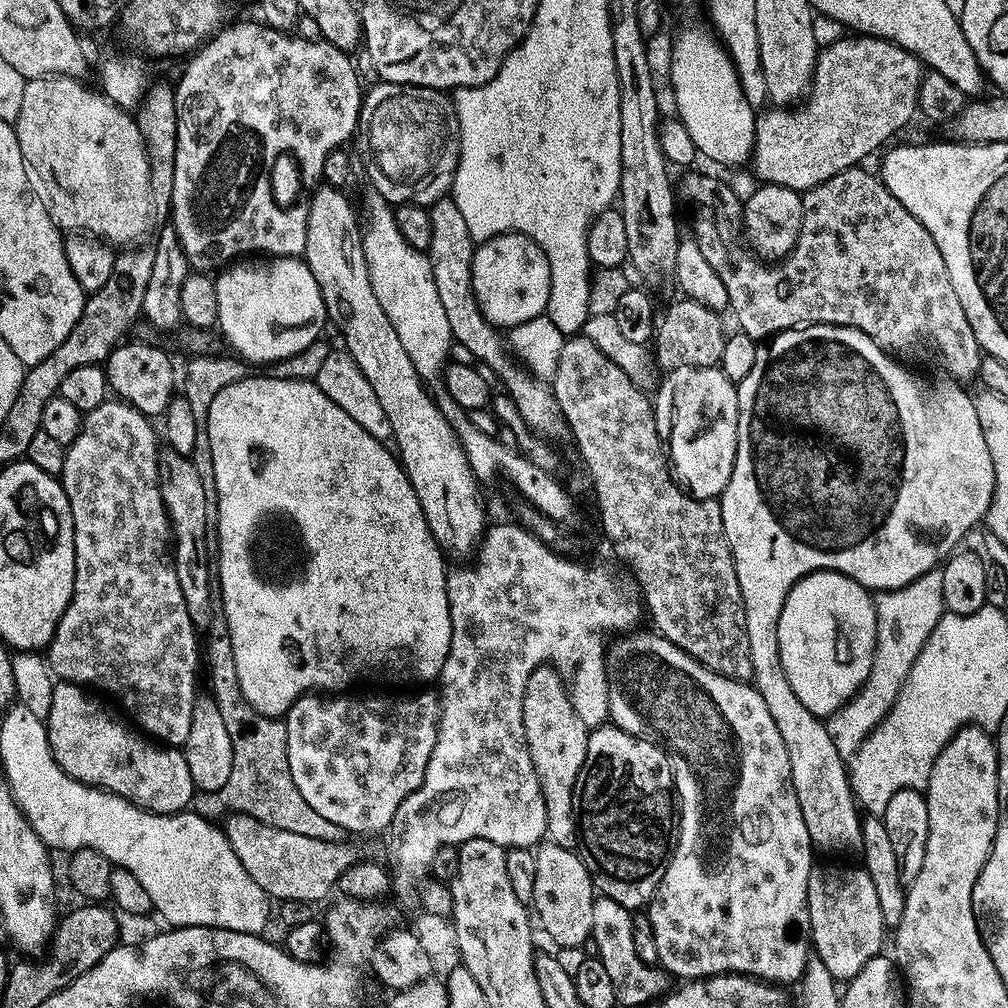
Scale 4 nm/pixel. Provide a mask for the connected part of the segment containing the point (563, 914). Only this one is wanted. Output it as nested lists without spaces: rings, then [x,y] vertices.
[[[544,842],[535,849],[536,873],[534,874],[534,912],[540,915],[540,924],[548,931],[548,936],[556,944],[564,948],[576,948],[579,944],[588,944],[592,935],[594,922],[594,902],[598,898],[594,891],[592,875],[588,868],[573,849],[563,848],[553,842]]]

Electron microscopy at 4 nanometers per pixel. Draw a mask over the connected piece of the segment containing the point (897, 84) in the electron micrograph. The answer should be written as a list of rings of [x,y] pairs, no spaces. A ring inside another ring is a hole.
[[[877,36],[849,37],[819,49],[812,89],[801,108],[772,106],[769,112],[757,115],[750,161],[757,181],[786,186],[803,194],[839,172],[857,167],[875,148],[883,149],[889,143],[887,140],[899,128],[906,127],[912,115],[917,115],[920,59]]]

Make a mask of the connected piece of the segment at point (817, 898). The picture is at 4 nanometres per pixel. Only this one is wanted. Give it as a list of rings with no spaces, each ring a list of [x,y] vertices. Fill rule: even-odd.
[[[842,866],[813,867],[807,880],[807,904],[811,918],[812,941],[815,953],[826,964],[832,977],[838,982],[847,982],[861,972],[870,958],[882,951],[882,940],[886,935],[881,903],[875,893],[874,882],[863,867],[844,868]]]

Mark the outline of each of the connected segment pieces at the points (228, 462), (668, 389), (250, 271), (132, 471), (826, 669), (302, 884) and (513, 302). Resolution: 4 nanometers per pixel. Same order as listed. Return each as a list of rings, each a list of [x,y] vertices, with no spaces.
[[[249,374],[244,380],[236,381],[232,385],[226,386],[218,391],[217,397],[210,404],[208,414],[208,430],[210,438],[210,451],[213,458],[210,461],[212,467],[212,480],[210,476],[210,484],[214,489],[214,540],[220,543],[220,560],[215,561],[214,568],[218,573],[218,600],[224,603],[224,620],[228,623],[228,640],[234,658],[234,666],[236,667],[236,677],[238,678],[238,686],[242,690],[242,694],[246,698],[246,702],[250,706],[254,706],[256,712],[262,713],[264,716],[280,718],[287,713],[298,697],[305,694],[336,694],[347,684],[352,684],[355,680],[360,680],[363,676],[368,676],[371,672],[381,672],[384,676],[393,676],[396,680],[433,680],[435,681],[440,675],[440,671],[444,668],[446,658],[450,654],[450,638],[452,637],[452,623],[450,622],[450,606],[448,605],[448,578],[446,575],[446,567],[444,568],[445,553],[437,544],[430,526],[426,522],[426,518],[422,514],[422,506],[418,502],[418,498],[414,494],[414,490],[408,481],[408,475],[405,474],[403,468],[400,467],[400,461],[391,451],[387,452],[385,445],[379,440],[375,440],[370,434],[366,434],[366,430],[362,430],[362,426],[358,426],[358,422],[354,422],[354,418],[350,418],[350,414],[346,414],[346,410],[342,410],[342,406],[334,406],[334,402],[330,402],[330,398],[326,398],[326,394],[322,394],[322,390],[311,379],[308,380],[279,380],[276,376],[255,376]]]
[[[686,366],[674,368],[660,384],[656,396],[654,392],[654,411],[657,417],[668,416],[666,424],[666,452],[670,457],[670,468],[675,479],[695,500],[714,500],[730,482],[734,470],[734,458],[738,446],[738,394],[736,384],[719,367],[699,368]]]
[[[295,256],[240,258],[215,277],[216,319],[231,350],[249,365],[276,364],[304,352],[329,323],[322,290],[303,259]]]
[[[109,398],[94,410],[90,410],[81,419],[79,434],[74,438],[72,444],[67,445],[64,453],[64,465],[58,479],[64,485],[64,493],[70,502],[70,510],[74,518],[74,550],[76,551],[74,594],[56,627],[56,636],[47,646],[46,659],[52,667],[53,677],[69,684],[91,686],[93,689],[101,688],[102,691],[109,692],[122,707],[128,708],[129,714],[133,716],[131,719],[149,737],[168,746],[183,746],[188,741],[190,726],[196,713],[198,699],[196,687],[200,684],[200,674],[202,678],[202,648],[200,652],[200,644],[196,641],[198,630],[192,625],[192,619],[186,610],[186,598],[182,598],[182,586],[178,586],[178,574],[172,561],[174,555],[172,523],[168,520],[168,512],[164,508],[162,490],[160,489],[162,448],[156,445],[158,432],[157,429],[156,432],[152,429],[152,424],[153,421],[141,414],[137,408],[130,407],[119,398]]]
[[[809,572],[796,582],[782,606],[782,618],[778,618],[778,646],[782,670],[786,670],[786,678],[790,678],[790,687],[794,689],[794,694],[798,694],[802,706],[806,706],[806,710],[815,716],[835,717],[837,710],[847,704],[866,682],[876,657],[876,606],[873,593],[841,572]]]
[[[234,812],[224,825],[224,833],[243,868],[267,895],[281,902],[317,903],[339,885],[342,873],[359,863],[362,854],[348,840],[328,843],[294,831],[262,823],[249,812]]]
[[[520,232],[491,236],[475,249],[472,262],[473,292],[481,314],[500,330],[545,315],[550,298],[550,262],[530,237]]]

